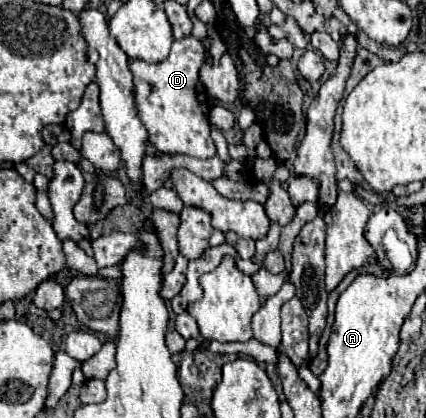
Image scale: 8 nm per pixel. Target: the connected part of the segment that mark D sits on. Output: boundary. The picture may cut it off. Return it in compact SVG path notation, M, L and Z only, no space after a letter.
M188 35L172 43L172 51L162 63L146 63L142 59L130 61L134 77L134 103L140 121L144 123L152 145L162 153L190 155L208 159L216 155L216 147L210 139L208 123L208 93L198 79L198 71L204 63L202 43Z

